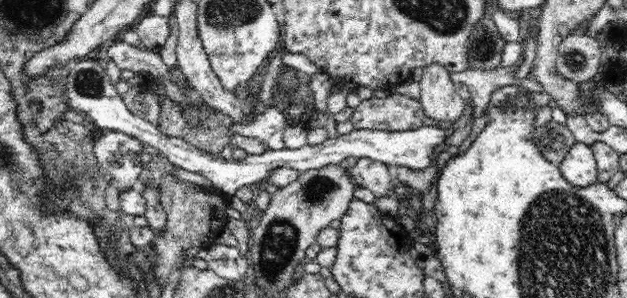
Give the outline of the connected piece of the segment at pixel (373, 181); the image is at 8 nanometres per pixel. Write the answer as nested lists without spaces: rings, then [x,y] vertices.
[[[358,159],[356,166],[350,170],[356,186],[368,188],[376,197],[392,195],[395,192],[396,184],[390,177],[386,164]]]

